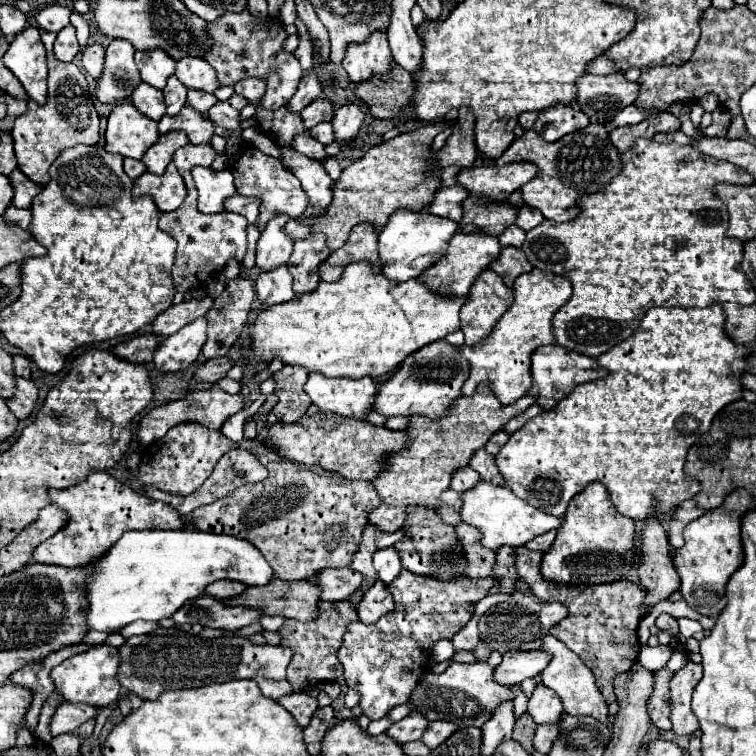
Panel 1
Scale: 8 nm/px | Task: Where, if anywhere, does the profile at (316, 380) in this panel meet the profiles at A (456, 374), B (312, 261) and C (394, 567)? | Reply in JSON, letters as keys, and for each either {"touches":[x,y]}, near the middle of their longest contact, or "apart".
{"A":{"touches":[373,398]},"B":"apart","C":"apart"}

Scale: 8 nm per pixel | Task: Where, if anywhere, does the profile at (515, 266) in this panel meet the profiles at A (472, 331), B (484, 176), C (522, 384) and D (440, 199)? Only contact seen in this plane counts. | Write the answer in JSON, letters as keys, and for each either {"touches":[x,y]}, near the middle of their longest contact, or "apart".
{"A":{"touches":[500,276]},"B":"apart","C":{"touches":[520,275]},"D":"apart"}

